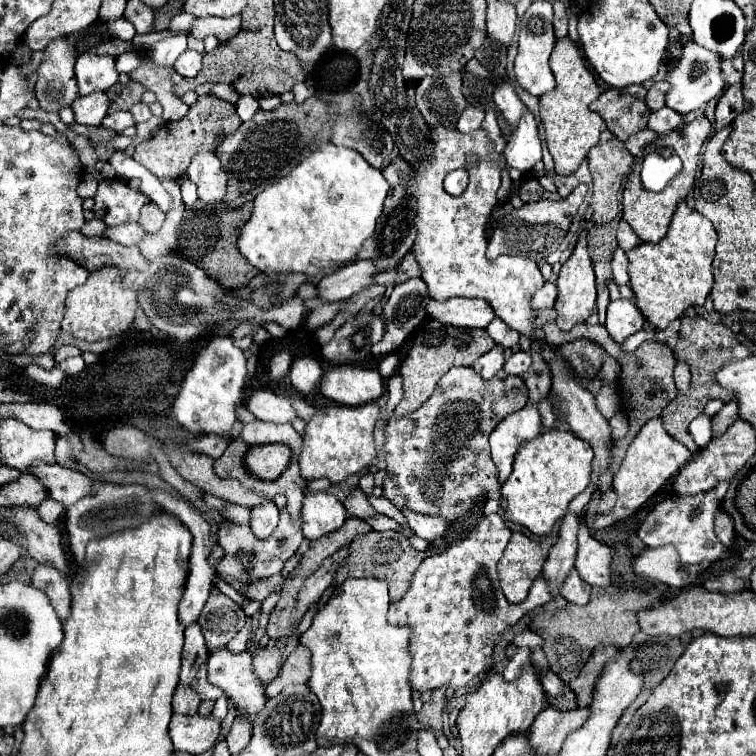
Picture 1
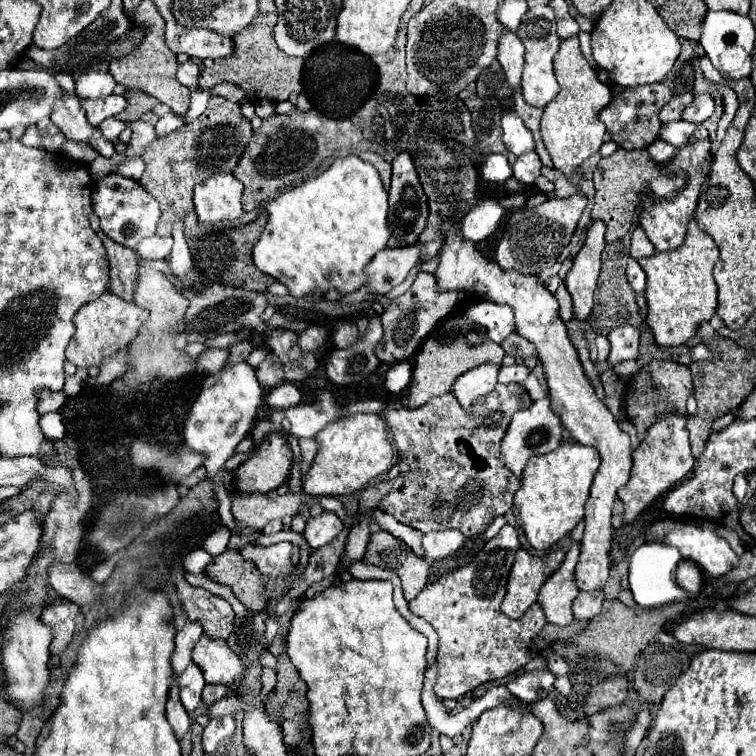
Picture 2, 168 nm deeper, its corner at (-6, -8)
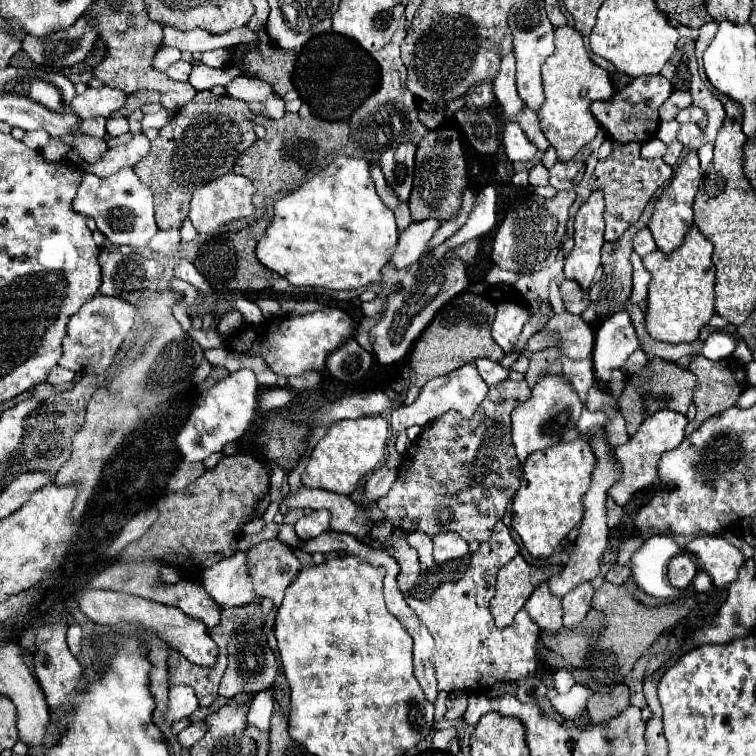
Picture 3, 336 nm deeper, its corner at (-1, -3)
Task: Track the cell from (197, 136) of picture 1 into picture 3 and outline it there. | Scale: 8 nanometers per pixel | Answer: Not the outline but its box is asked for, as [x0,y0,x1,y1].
[135,90,257,230]

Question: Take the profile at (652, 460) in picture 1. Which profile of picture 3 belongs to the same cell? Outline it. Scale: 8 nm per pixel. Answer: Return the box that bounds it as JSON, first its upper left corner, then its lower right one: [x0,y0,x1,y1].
[609,410,687,506]

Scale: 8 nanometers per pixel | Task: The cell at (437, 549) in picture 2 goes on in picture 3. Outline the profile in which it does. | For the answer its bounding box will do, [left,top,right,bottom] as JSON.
[433,532,469,562]

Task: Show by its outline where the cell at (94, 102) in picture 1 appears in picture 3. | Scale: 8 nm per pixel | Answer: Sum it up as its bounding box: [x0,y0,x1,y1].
[71,86,127,120]

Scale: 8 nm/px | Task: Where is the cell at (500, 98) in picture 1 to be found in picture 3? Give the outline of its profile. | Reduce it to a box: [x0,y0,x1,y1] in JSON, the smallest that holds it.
[503,122,537,162]

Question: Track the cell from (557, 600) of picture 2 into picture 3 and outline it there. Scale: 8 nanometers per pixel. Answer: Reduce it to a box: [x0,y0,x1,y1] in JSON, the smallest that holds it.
[525,586,563,632]

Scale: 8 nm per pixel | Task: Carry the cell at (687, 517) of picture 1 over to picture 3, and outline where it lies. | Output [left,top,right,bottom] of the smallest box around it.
[687,536,745,588]

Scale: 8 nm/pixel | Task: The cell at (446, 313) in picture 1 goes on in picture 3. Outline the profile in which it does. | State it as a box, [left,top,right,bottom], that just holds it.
[493,302,529,354]

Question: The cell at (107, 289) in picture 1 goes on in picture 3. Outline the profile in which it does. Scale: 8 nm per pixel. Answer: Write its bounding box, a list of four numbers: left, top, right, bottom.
[59,294,137,374]

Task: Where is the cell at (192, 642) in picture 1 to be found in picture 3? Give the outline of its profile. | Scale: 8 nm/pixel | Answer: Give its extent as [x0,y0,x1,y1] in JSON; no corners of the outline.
[165,684,199,724]

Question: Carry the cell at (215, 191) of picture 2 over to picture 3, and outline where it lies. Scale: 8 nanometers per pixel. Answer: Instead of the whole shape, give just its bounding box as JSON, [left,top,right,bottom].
[189,174,255,234]

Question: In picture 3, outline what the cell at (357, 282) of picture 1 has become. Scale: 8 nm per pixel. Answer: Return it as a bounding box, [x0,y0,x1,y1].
[389,218,441,270]

